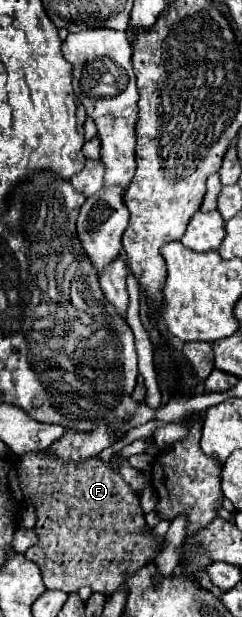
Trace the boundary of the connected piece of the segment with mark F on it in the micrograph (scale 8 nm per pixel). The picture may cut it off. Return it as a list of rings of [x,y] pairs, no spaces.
[[[49,449],[37,451],[37,455],[21,455],[17,461],[17,477],[27,501],[35,505],[34,529],[41,544],[29,547],[25,557],[39,563],[47,589],[73,593],[81,587],[91,587],[93,591],[109,597],[125,581],[127,573],[137,571],[165,549],[165,541],[159,543],[153,535],[153,529],[147,527],[137,493],[131,489],[129,483],[123,481],[121,473],[111,469],[109,461],[103,461],[97,455],[87,457],[85,461],[61,461],[57,455],[49,453]]]

